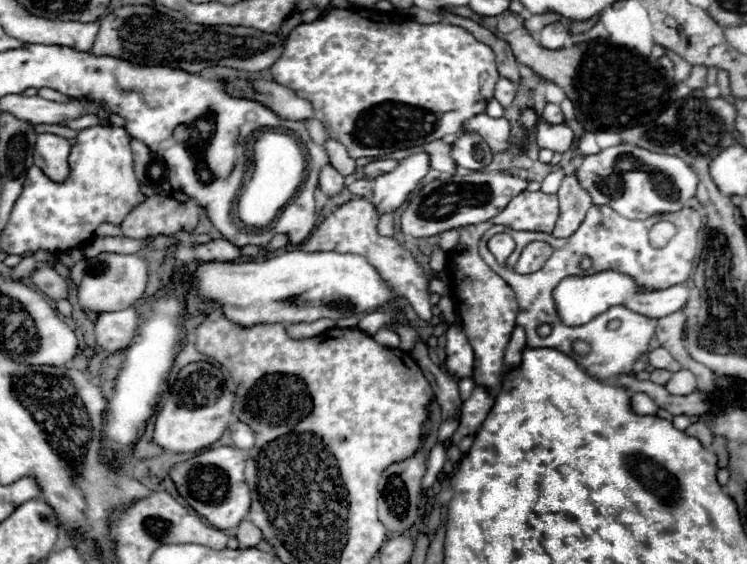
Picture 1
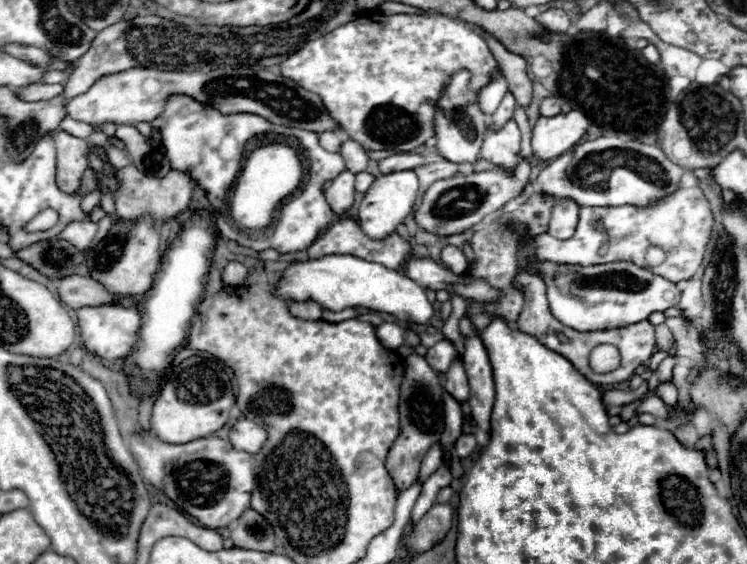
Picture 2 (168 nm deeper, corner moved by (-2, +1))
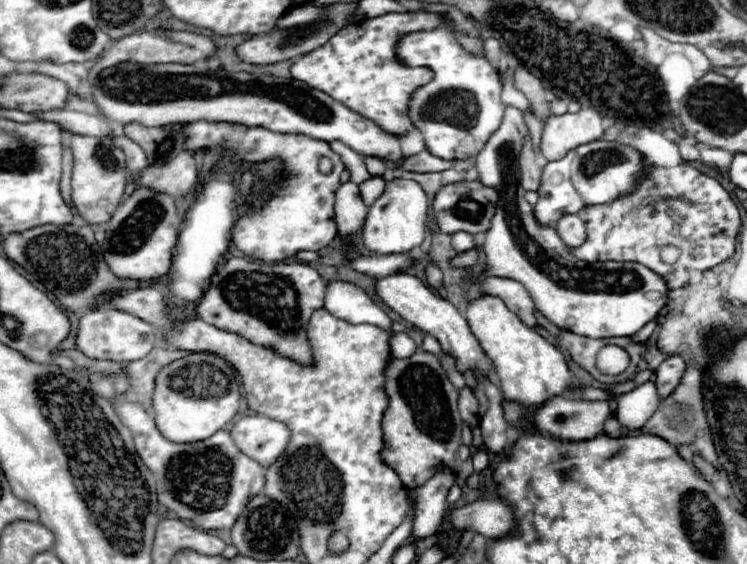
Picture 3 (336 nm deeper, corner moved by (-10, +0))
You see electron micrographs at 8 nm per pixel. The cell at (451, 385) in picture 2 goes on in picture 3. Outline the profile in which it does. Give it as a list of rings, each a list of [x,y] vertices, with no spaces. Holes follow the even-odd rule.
[[[462,387],[460,389],[460,399],[458,399],[458,411],[462,415],[462,419],[468,423],[468,425],[476,425],[476,413],[478,413],[478,401],[472,393],[470,387]]]

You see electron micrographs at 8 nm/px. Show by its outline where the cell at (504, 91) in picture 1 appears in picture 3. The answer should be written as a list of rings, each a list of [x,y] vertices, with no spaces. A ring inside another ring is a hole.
[[[506,107],[502,125],[476,155],[480,181],[488,187],[496,187],[500,191],[500,201],[492,225],[486,231],[486,269],[479,275],[478,283],[468,289],[467,299],[478,296],[482,277],[508,277],[520,281],[530,291],[536,309],[560,329],[584,337],[622,337],[638,333],[668,303],[666,281],[634,261],[580,261],[566,251],[566,245],[550,225],[538,225],[534,207],[524,199],[524,189],[520,187],[518,153],[524,135],[528,135],[524,113],[516,107]]]

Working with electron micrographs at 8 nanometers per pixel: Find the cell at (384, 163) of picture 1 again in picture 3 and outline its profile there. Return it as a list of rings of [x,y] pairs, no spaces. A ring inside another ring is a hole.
[[[422,151],[416,155],[410,155],[402,159],[400,167],[404,171],[418,171],[418,173],[430,173],[430,171],[446,171],[450,169],[452,161],[444,161],[440,157],[434,157],[430,151]]]

